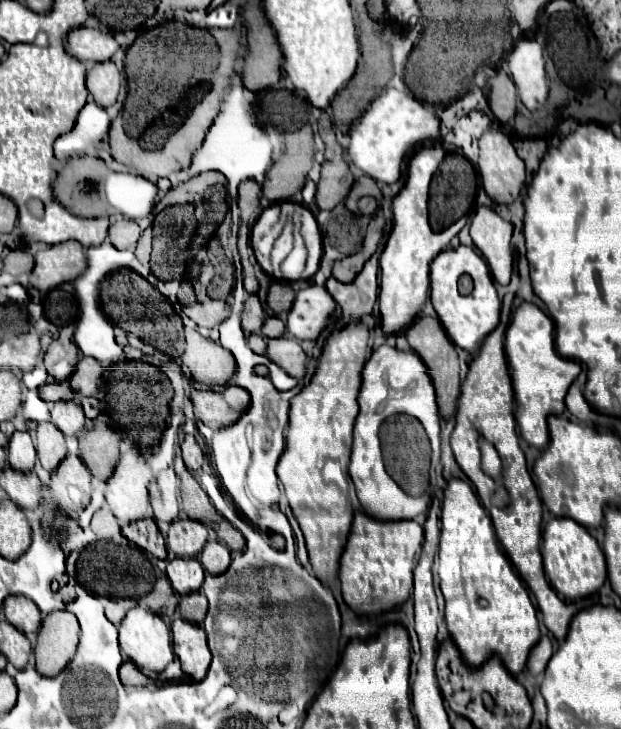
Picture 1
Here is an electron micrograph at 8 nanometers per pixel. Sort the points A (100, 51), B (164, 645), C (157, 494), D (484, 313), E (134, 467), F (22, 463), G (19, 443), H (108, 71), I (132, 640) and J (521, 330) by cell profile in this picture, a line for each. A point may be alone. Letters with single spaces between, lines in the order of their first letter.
A
B I
C
D
E
F G
H
J

